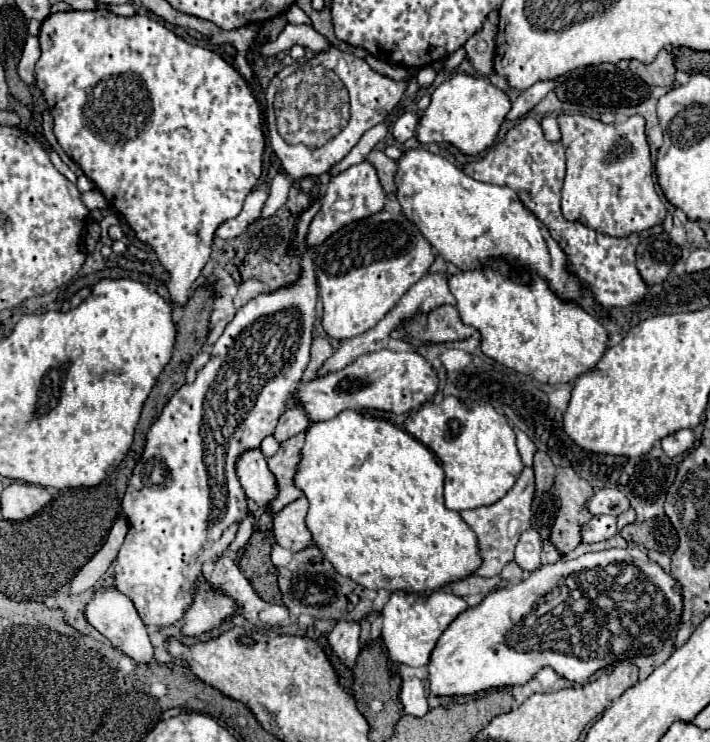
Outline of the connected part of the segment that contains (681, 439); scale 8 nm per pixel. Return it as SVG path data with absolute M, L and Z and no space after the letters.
M678 430L674 434L668 434L660 440L662 450L670 456L670 458L678 458L684 452L688 452L694 446L694 432L692 430Z

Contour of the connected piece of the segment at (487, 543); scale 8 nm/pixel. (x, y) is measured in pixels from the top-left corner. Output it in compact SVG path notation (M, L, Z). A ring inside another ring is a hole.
M524 468L516 486L496 504L492 506L480 506L474 510L460 512L462 520L472 528L472 532L478 538L478 552L482 558L482 564L474 570L474 576L492 578L502 572L502 568L514 560L514 546L524 530L531 527L532 501L534 497L534 471L533 468Z

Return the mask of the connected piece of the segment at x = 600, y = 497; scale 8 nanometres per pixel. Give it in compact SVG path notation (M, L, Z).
M602 488L596 490L594 496L588 500L588 510L590 514L610 514L610 516L618 516L622 512L626 512L630 508L628 498L614 490L614 488Z

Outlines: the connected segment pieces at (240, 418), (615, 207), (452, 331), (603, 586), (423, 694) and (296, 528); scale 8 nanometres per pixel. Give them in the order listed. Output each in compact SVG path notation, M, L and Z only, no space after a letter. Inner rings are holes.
M308 250L304 256L302 256L302 276L296 284L288 286L288 288L280 288L272 294L260 294L256 298L252 298L248 304L244 304L234 320L226 326L224 334L216 340L216 344L212 346L212 352L210 352L210 362L198 370L198 376L192 384L184 384L174 396L172 400L166 404L164 412L160 414L160 418L150 426L148 434L146 434L146 446L144 446L144 454L142 458L138 460L138 464L134 466L134 472L132 472L132 478L130 478L130 484L128 484L128 490L122 498L122 512L124 516L128 518L128 534L126 534L126 540L120 548L120 554L114 562L114 578L116 578L116 588L120 592L124 592L136 606L140 618L144 620L146 626L156 626L156 628L166 628L166 626L172 626L176 624L184 610L190 606L192 602L192 594L194 594L194 586L196 586L196 578L200 576L200 568L206 560L216 560L218 556L224 554L224 550L228 548L228 544L234 540L236 536L236 530L238 530L238 524L242 522L244 516L248 516L248 508L246 508L246 494L236 478L236 460L238 456L244 452L244 450L250 450L250 448L258 448L262 438L272 434L274 428L276 428L276 422L278 418L284 414L286 410L286 404L288 404L288 398L292 396L292 392L296 390L296 386L300 384L300 378L308 366L308 360L310 360L310 342L312 342L312 328L314 328L314 322L316 322L316 300L318 300L318 290L316 290L316 276L314 276L314 254L312 250ZM210 484L214 486L220 486L220 492L222 492L222 500L220 500L220 514L214 516L214 502L212 502L212 488Z
M560 114L558 124L566 148L566 178L562 186L562 214L566 220L580 222L608 236L628 236L664 222L666 206L654 184L654 164L644 132L646 120L642 116L630 116L622 124L602 124L580 114Z
M440 306L430 314L420 314L416 320L406 322L402 328L392 332L392 338L418 346L428 342L456 342L470 338L472 334L474 328L462 324L456 306Z
M612 548L612 550L604 550L604 552L592 552L592 554L584 554L580 558L574 558L570 562L558 560L556 564L544 564L542 568L538 568L536 572L532 572L526 580L522 580L520 584L514 584L510 588L500 588L496 592L490 592L476 608L468 608L466 612L462 612L442 634L442 638L438 640L432 656L430 656L430 692L436 696L460 696L460 694L476 694L480 690L488 690L488 688L500 688L500 686L516 686L516 684L526 684L530 678L534 678L534 674L544 668L544 666L552 666L560 676L568 678L570 682L578 682L584 684L596 670L618 662L618 660L630 660L642 654L652 654L656 652L664 640L668 640L672 636L672 632L680 622L680 614L682 614L682 596L680 596L680 586L676 584L676 580L666 574L656 562L652 562L646 554L646 550L642 548Z
M416 676L404 680L400 702L404 704L404 714L412 714L418 718L424 716L428 712L428 682Z
M302 496L284 506L274 516L274 538L282 548L290 552L300 552L312 540L312 534L304 522L306 512L308 512L308 500Z

